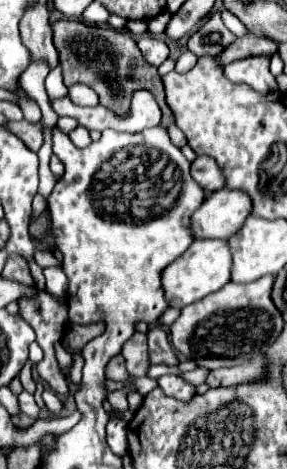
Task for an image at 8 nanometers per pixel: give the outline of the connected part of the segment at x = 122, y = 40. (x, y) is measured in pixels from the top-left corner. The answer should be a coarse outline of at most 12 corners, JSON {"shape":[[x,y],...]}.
{"shape":[[74,19],[52,25],[64,85],[96,89],[120,115],[134,89],[154,93],[176,121],[130,33]]}

